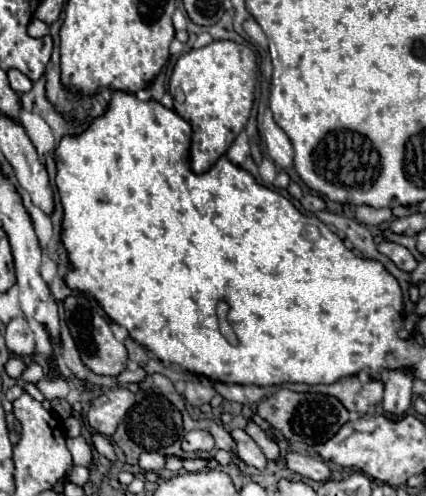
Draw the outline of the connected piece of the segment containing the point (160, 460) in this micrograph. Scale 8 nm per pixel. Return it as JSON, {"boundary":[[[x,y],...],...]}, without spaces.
{"boundary":[[[142,453],[140,455],[140,467],[144,471],[160,471],[160,469],[164,469],[164,465],[166,465],[166,459],[158,453]]]}

